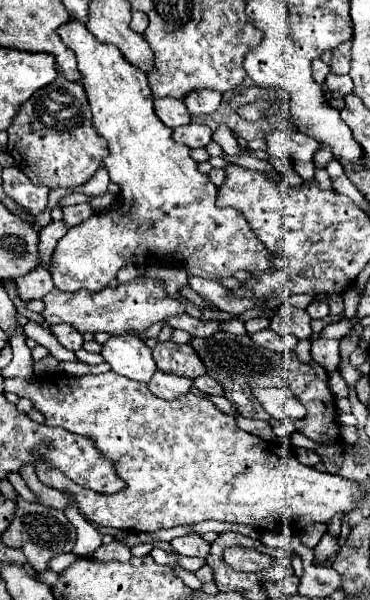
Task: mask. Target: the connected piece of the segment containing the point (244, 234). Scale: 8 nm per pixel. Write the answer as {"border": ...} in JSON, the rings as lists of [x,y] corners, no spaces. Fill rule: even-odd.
{"border":[[[72,20],[58,28],[62,42],[76,54],[78,70],[82,74],[80,84],[88,94],[88,102],[94,116],[96,132],[108,142],[110,154],[104,158],[104,168],[110,174],[110,180],[120,186],[120,206],[116,210],[104,210],[96,216],[88,218],[84,224],[78,224],[60,238],[54,254],[56,254],[56,270],[52,270],[54,286],[66,292],[88,290],[98,292],[108,286],[112,278],[116,278],[118,270],[134,264],[134,266],[152,266],[152,264],[176,264],[182,266],[188,276],[200,276],[208,280],[228,278],[238,270],[246,272],[266,272],[272,268],[274,254],[250,232],[250,226],[242,212],[236,208],[218,208],[216,194],[218,188],[210,182],[208,174],[198,170],[198,164],[190,156],[190,148],[176,144],[172,138],[172,128],[164,126],[154,112],[154,98],[148,86],[148,78],[142,70],[136,70],[128,64],[120,50],[114,46],[102,44],[96,40],[88,28]]]}

